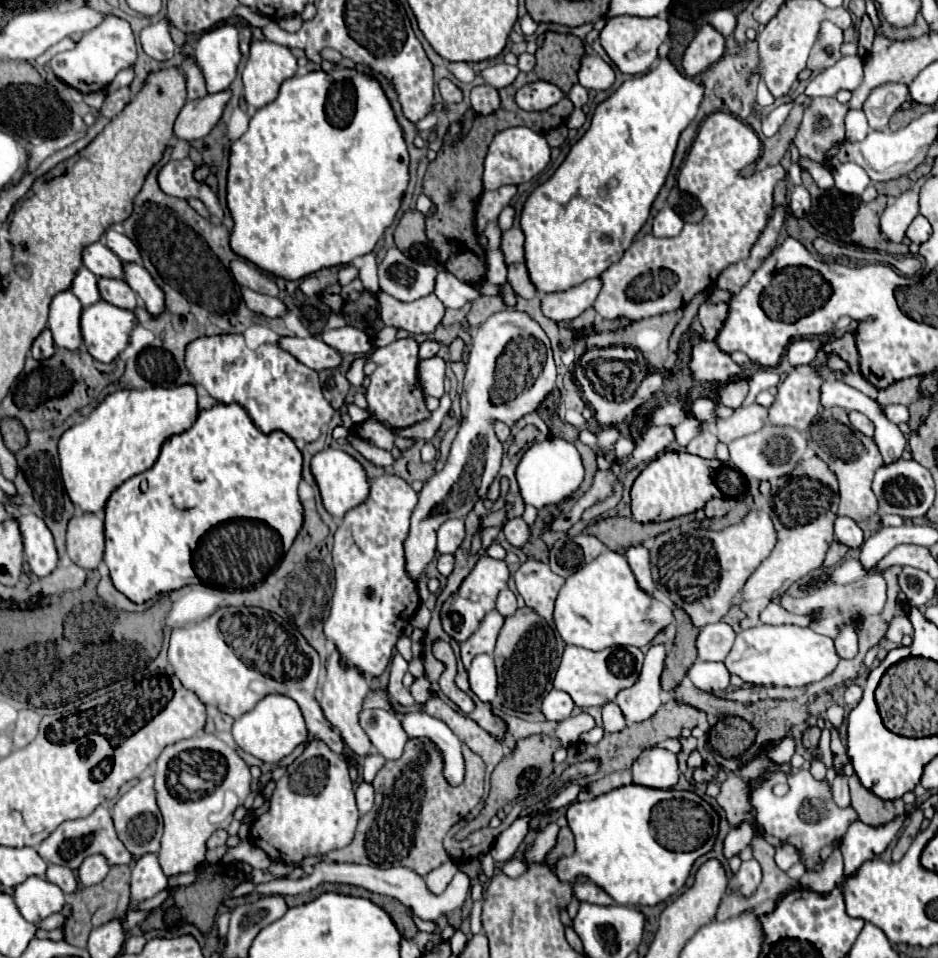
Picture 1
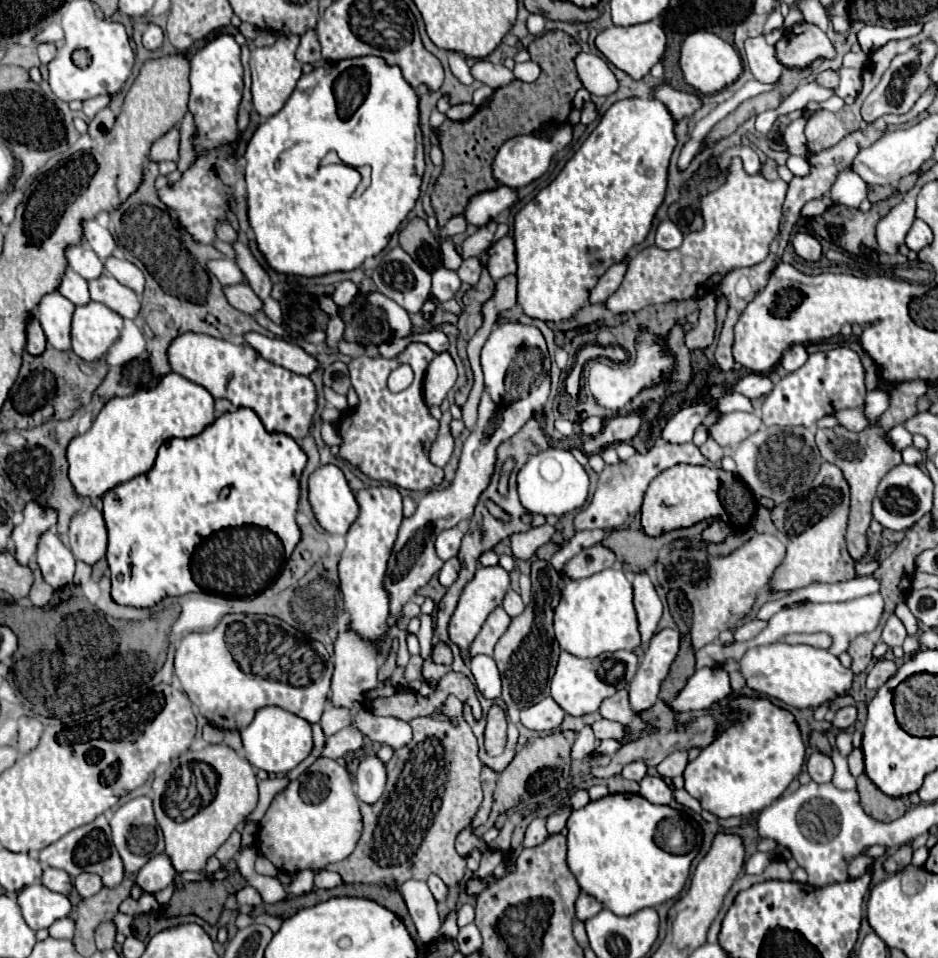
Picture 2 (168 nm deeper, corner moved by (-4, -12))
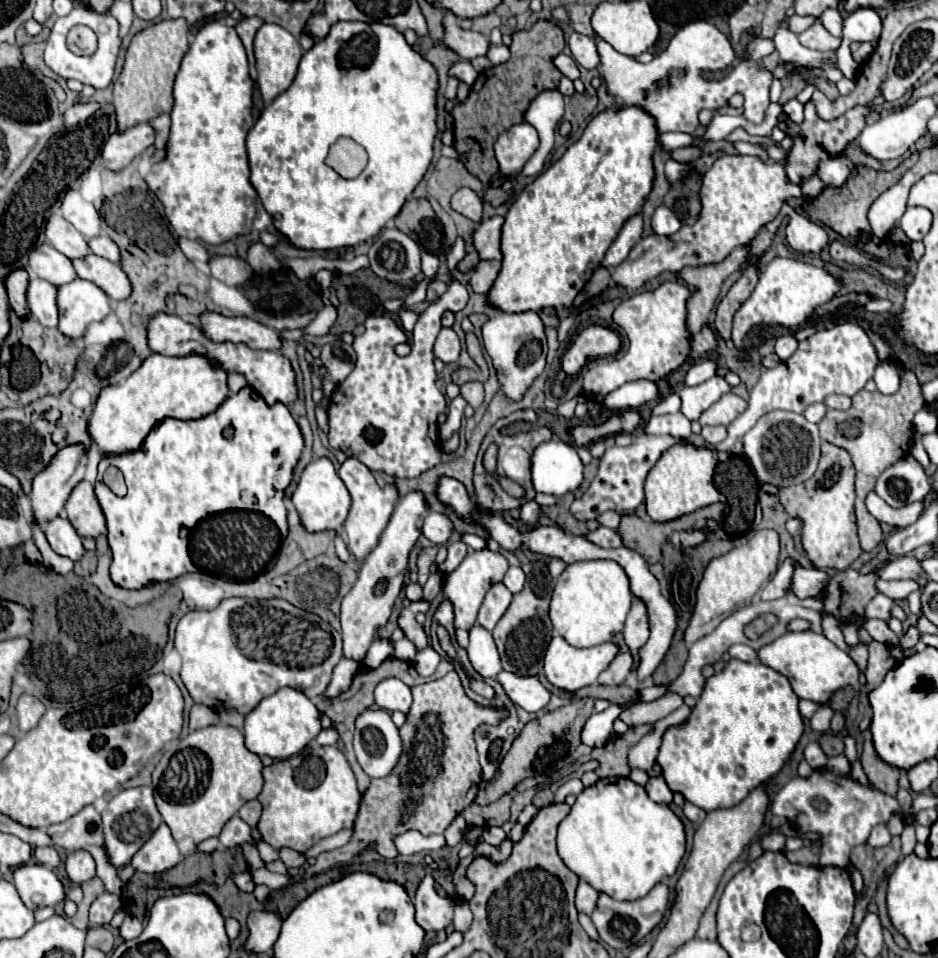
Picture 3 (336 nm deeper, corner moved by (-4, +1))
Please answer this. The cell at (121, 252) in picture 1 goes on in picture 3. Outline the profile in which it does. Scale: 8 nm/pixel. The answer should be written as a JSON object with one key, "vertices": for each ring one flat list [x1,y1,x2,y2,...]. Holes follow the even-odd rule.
{"vertices":[[69,189,69,191,63,195,63,199,61,199,61,215,63,215,71,225,75,225,75,229,77,229,83,237,91,239,91,237,101,235,101,217,99,217,97,209,95,209,89,201,85,201,85,199,81,197,79,191]]}

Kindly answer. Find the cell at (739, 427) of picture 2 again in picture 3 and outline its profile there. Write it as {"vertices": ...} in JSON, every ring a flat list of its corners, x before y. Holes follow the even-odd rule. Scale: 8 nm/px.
{"vertices":[[725,393,715,405,705,409,699,417,701,425,729,425,747,409,747,401,735,393]]}

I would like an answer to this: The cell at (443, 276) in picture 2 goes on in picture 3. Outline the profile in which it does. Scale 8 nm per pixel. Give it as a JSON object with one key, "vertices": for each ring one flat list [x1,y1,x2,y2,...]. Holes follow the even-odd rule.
{"vertices":[[421,253,421,269,423,269,423,273,425,273,423,285,435,277,437,267,439,267,439,259,437,259,435,255,431,255,431,253]]}

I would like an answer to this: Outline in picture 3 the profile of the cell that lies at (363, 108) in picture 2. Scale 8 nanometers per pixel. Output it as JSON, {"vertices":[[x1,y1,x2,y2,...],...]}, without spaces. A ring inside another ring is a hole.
{"vertices":[[361,21,335,23,329,35,301,57,293,85,261,113,247,135,251,185,267,213,273,215,273,225,301,249,325,251,353,247,375,237,401,211,405,199,431,165,437,135,437,89,437,69,393,25],[339,137,351,137,369,157,363,173,351,181,343,179,325,163,327,149]]}

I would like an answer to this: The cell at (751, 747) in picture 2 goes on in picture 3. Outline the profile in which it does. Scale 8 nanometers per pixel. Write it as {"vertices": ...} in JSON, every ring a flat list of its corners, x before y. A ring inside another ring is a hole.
{"vertices":[[731,659,721,673,705,679,703,693,697,697,697,705,691,709,689,719,663,733,655,763,661,767,665,783,673,793,681,793,689,803,705,811,737,805,751,793,751,789,775,777,793,753,803,733,803,719,797,703,799,697,793,693,787,677,763,663]]}

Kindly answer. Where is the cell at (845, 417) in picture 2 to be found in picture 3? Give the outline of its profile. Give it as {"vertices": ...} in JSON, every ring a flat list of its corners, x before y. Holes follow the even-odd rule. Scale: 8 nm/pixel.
{"vertices":[[827,395,823,399,823,403,829,407,829,409,849,409,851,407,851,399,847,395]]}

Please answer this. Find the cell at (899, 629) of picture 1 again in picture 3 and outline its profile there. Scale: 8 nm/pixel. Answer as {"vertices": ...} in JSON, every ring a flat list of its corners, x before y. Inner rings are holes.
{"vertices":[[877,593,877,595,867,603,865,615,867,615,867,617,877,617,877,619,887,621,887,619,891,617,891,615,889,615,891,607,893,607,893,599,889,599,889,597,883,595,883,593]]}

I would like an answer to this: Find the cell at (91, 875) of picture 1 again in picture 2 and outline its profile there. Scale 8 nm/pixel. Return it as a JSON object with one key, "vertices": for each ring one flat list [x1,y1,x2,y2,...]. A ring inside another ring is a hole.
{"vertices":[[79,874,75,878,75,890,83,896,83,898,89,898,93,894,97,894,101,888,103,888,103,880,97,876,97,874]]}

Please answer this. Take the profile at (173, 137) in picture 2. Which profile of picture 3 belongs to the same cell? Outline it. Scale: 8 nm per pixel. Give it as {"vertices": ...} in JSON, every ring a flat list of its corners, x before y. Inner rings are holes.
{"vertices":[[139,123,131,129,113,133,101,151,103,159,107,161,105,169,115,173,125,169,149,145,153,145,153,129,149,123]]}

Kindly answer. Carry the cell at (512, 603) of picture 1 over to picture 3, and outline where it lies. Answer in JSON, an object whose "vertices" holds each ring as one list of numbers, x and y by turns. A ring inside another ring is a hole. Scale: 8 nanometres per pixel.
{"vertices":[[509,567,509,571,503,577,503,583,511,593,519,593,519,589,523,589,523,583,525,583,523,569,521,567]]}

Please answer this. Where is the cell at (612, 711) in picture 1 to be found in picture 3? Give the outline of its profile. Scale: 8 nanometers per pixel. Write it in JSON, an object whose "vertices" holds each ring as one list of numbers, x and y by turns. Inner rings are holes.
{"vertices":[[621,651,615,655,615,659,609,663,609,667,599,675,601,685,619,685,627,681,631,673,631,653]]}

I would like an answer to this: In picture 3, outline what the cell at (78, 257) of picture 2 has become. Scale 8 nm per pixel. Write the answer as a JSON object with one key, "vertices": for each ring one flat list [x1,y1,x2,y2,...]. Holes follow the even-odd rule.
{"vertices":[[53,213,47,223,45,223,45,237,47,241,63,255,67,255,69,259,75,257,85,257,89,253,87,249,87,241,83,239,83,235,69,223,65,221,61,215]]}

